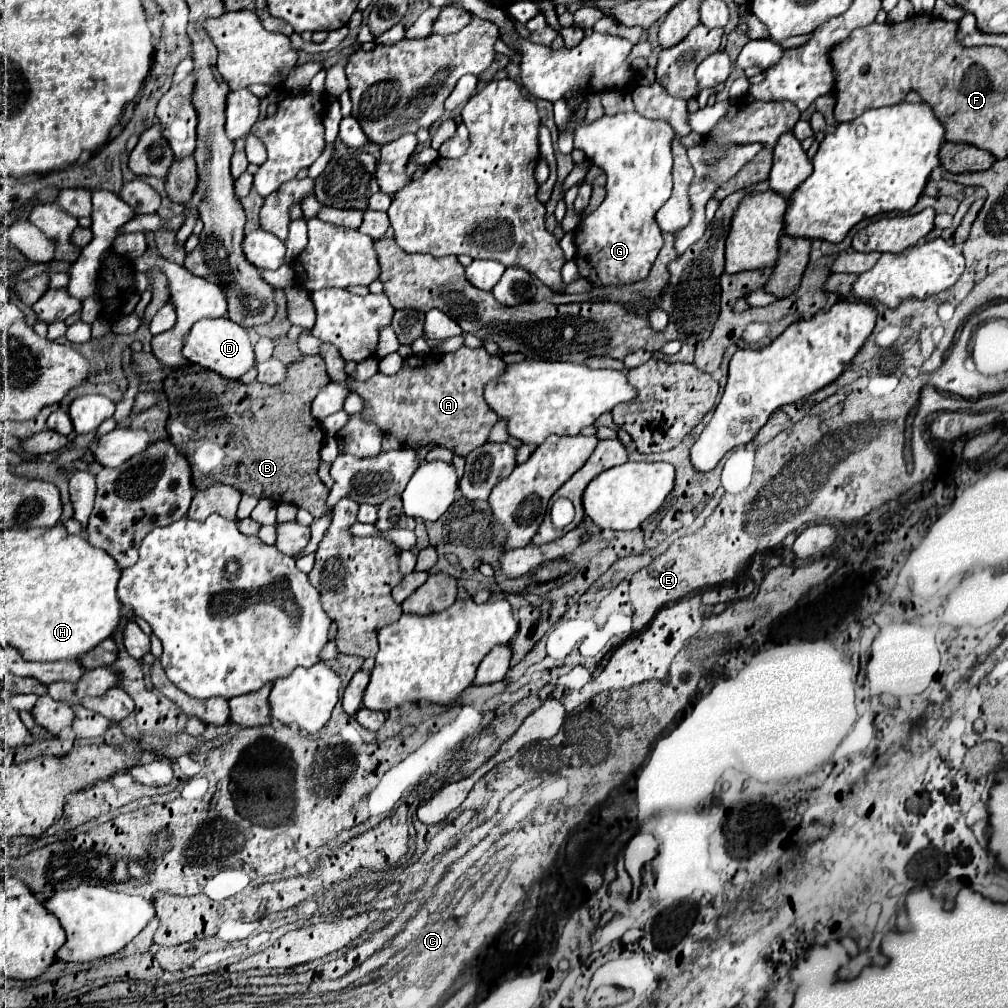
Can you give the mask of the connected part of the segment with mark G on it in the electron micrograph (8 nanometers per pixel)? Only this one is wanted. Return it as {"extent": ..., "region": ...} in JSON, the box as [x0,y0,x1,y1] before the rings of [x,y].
{"extent":[574,110,676,295],"region":[[[636,110],[614,117],[600,117],[590,125],[582,123],[574,129],[574,147],[582,149],[586,159],[606,175],[606,199],[574,231],[578,249],[576,263],[580,275],[598,287],[594,295],[598,295],[606,285],[644,279],[664,245],[654,215],[666,199],[670,199],[670,145],[674,137],[676,133],[668,121],[646,119]]]}

